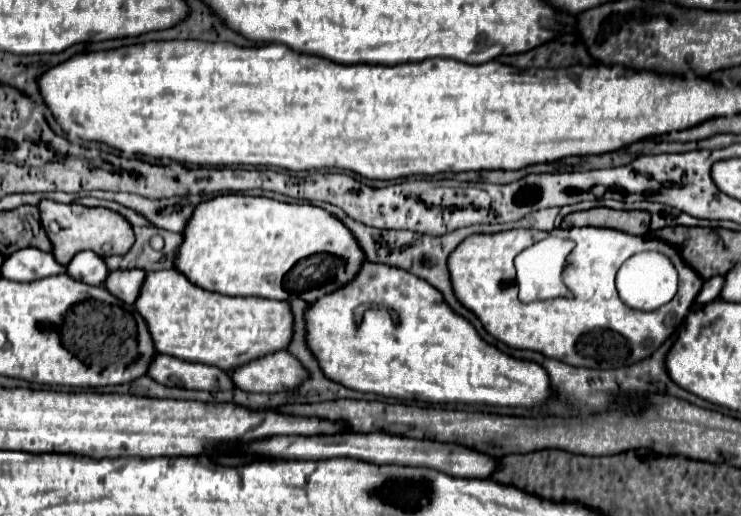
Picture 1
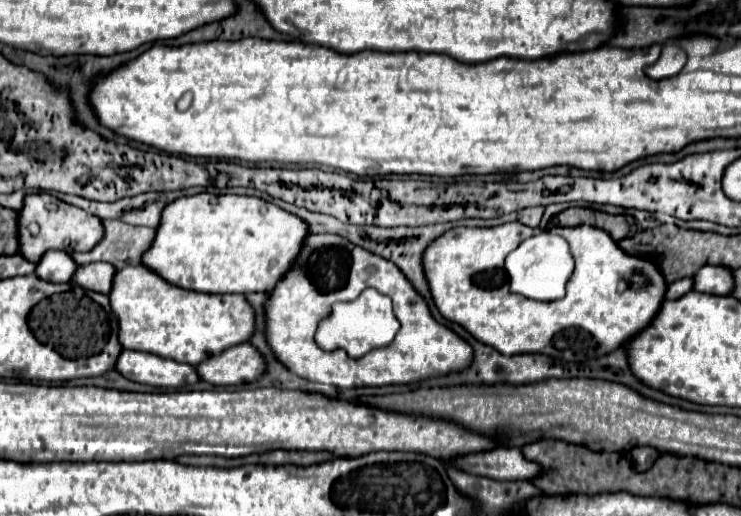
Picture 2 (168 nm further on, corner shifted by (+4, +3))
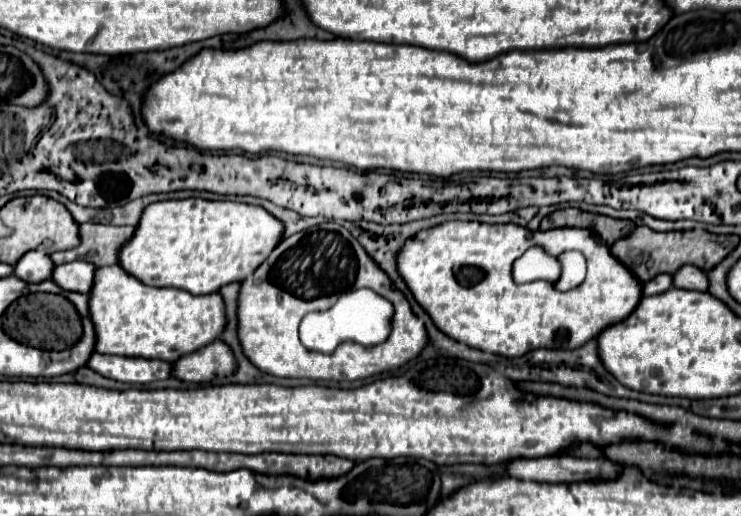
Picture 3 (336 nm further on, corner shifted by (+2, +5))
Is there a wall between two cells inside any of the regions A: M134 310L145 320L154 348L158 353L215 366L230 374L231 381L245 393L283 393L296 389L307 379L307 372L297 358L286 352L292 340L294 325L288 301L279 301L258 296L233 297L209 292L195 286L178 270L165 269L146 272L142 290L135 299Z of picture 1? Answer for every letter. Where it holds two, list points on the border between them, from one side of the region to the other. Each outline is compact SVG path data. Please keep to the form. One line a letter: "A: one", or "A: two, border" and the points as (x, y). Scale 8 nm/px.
A: two, border (285, 350), (279, 349), (276, 352), (255, 358), (228, 372)

